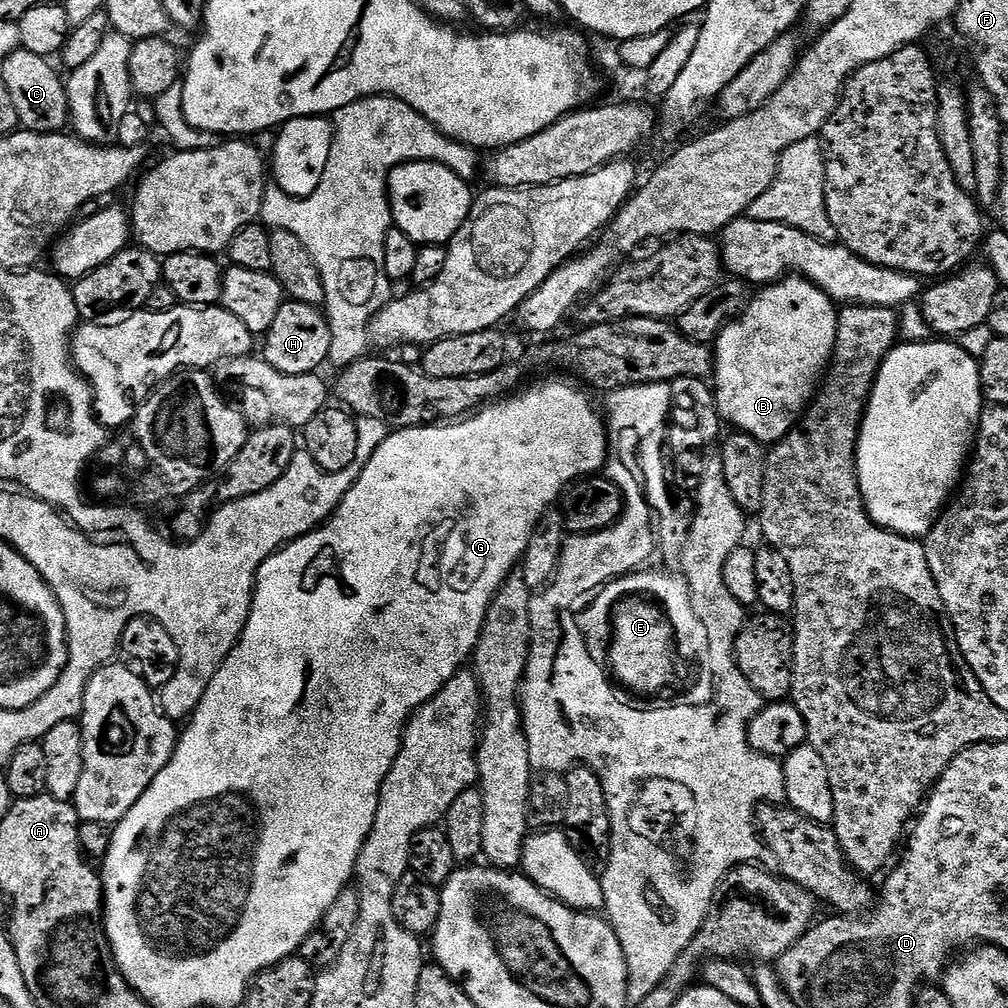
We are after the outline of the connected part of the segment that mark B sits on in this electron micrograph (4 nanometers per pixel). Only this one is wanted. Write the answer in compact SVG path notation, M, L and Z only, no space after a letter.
M799 274L786 276L782 280L777 280L775 284L761 287L757 292L760 293L757 296L755 293L749 299L748 303L744 305L744 311L735 320L731 320L714 341L714 391L716 393L716 410L720 413L721 421L725 425L733 424L731 427L735 431L750 434L759 444L771 446L779 442L802 419L806 406L812 403L818 391L818 385L821 383L828 365L832 363L832 351L836 345L838 308L822 289L814 286Z

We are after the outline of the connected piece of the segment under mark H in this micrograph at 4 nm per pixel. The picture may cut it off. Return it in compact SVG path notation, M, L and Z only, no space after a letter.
M285 299L274 318L274 326L263 337L262 359L282 374L319 373L320 367L328 364L330 354L330 326L328 317L315 304Z

